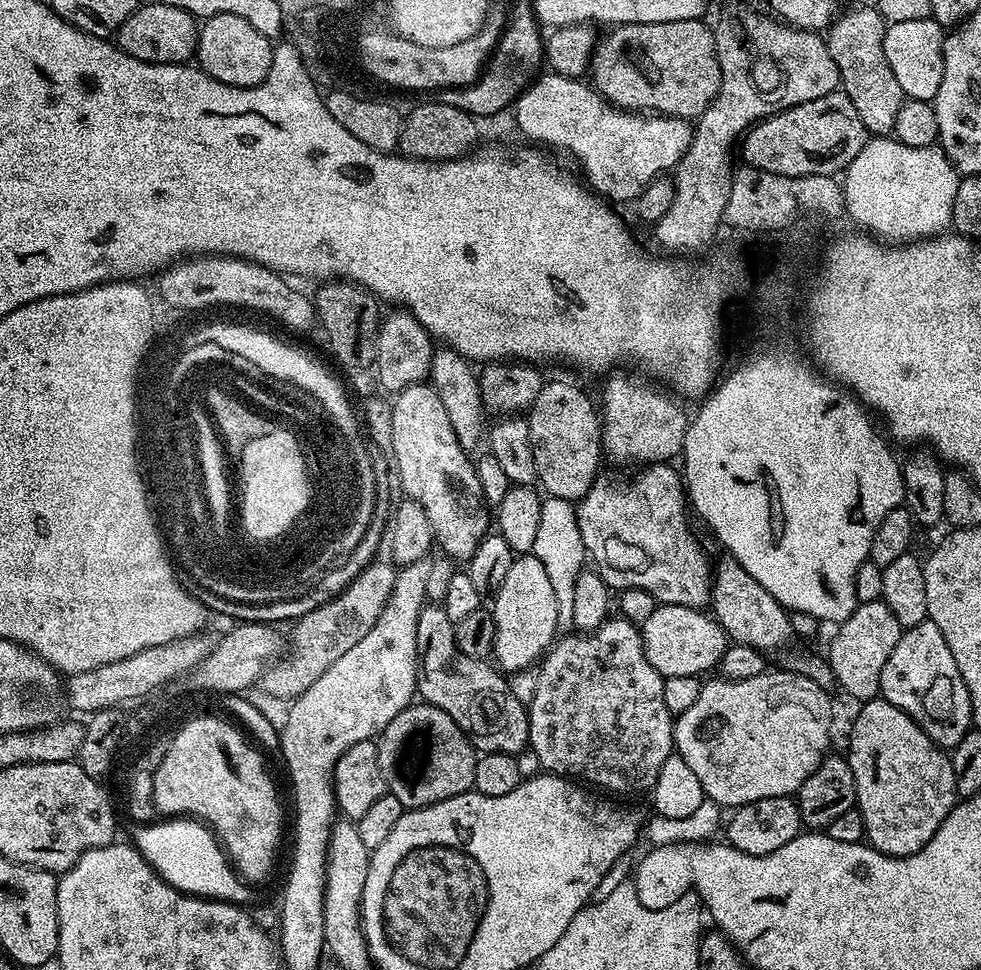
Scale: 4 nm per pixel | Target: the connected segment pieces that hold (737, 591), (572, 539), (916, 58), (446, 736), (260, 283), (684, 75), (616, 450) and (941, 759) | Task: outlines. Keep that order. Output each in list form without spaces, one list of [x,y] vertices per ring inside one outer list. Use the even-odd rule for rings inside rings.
[[[724,554],[721,557],[720,561],[715,561],[712,573],[711,615],[720,623],[731,643],[750,646],[765,654],[778,651],[794,636],[789,609],[783,608],[770,590],[762,590],[762,585],[754,582],[733,556]]]
[[[548,496],[544,500],[542,519],[538,522],[538,535],[534,538],[531,555],[536,556],[538,562],[542,562],[542,566],[546,566],[546,574],[554,586],[554,594],[558,599],[557,633],[571,633],[575,629],[573,624],[574,584],[575,579],[585,567],[586,553],[582,534],[578,530],[576,509],[569,501],[553,496]]]
[[[933,19],[922,22],[898,22],[885,27],[886,62],[890,62],[890,70],[894,70],[894,78],[898,78],[898,86],[902,86],[907,99],[935,101],[938,86],[942,86],[944,73],[945,35],[945,29]]]
[[[413,702],[401,710],[396,718],[379,734],[376,740],[378,750],[378,766],[384,775],[387,791],[404,804],[405,809],[425,808],[431,804],[442,802],[446,798],[454,798],[458,794],[469,791],[474,785],[474,770],[478,752],[473,748],[466,734],[459,729],[453,718],[438,706],[425,702]]]
[[[209,254],[184,258],[163,269],[159,273],[158,279],[160,279],[160,296],[172,307],[169,309],[179,310],[184,314],[196,314],[199,313],[199,308],[212,308],[215,304],[229,304],[232,308],[253,308],[256,312],[265,312],[266,315],[273,316],[278,323],[298,332],[317,323],[316,307],[310,299],[309,293],[299,292],[292,285],[295,283],[289,282],[281,273],[273,272],[271,268],[264,268],[260,264],[251,264],[248,260],[241,260],[235,256]]]
[[[703,19],[682,22],[621,24],[613,27],[608,37],[595,46],[591,57],[590,80],[597,92],[616,108],[625,112],[676,116],[679,120],[695,121],[714,102],[720,85],[720,63],[716,53],[716,33],[704,25]]]
[[[616,376],[606,381],[600,430],[603,455],[607,459],[609,456],[616,464],[635,466],[668,462],[673,459],[671,456],[679,457],[684,451],[690,416],[684,413],[685,405],[675,395],[672,396],[667,396],[662,389],[644,380],[631,380],[628,376]]]
[[[865,700],[857,708],[848,732],[846,759],[854,774],[864,835],[882,854],[909,856],[934,838],[946,814],[956,807],[954,766],[949,753],[889,700]]]

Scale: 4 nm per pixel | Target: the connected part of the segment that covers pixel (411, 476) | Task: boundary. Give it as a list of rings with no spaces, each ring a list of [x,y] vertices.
[[[425,382],[395,393],[391,401],[393,450],[398,478],[406,480],[403,495],[419,502],[430,518],[432,535],[445,557],[466,562],[490,532],[490,508],[484,498],[481,473],[459,444],[441,398]]]

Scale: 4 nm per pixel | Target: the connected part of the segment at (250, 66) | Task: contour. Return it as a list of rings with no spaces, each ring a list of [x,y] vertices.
[[[238,14],[209,16],[199,25],[199,29],[194,60],[200,71],[218,82],[239,88],[260,84],[266,78],[272,65],[274,44],[269,37],[258,34],[258,30],[254,30],[246,18],[238,18]]]

